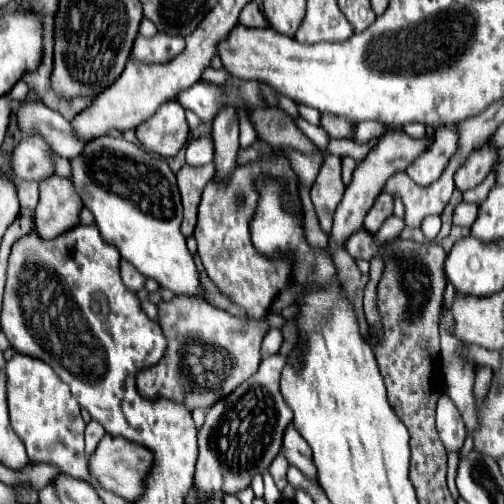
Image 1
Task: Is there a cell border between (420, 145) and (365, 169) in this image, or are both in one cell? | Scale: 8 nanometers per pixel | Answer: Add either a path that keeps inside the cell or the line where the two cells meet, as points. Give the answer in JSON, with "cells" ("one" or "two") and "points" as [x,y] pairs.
{"cells":"one","points":[[380,161]]}

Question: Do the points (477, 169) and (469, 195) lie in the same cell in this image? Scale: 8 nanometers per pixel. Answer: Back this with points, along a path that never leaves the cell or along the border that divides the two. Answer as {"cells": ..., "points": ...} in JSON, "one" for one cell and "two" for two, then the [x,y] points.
{"cells":"two","points":[[463,193],[478,186],[494,170]]}

